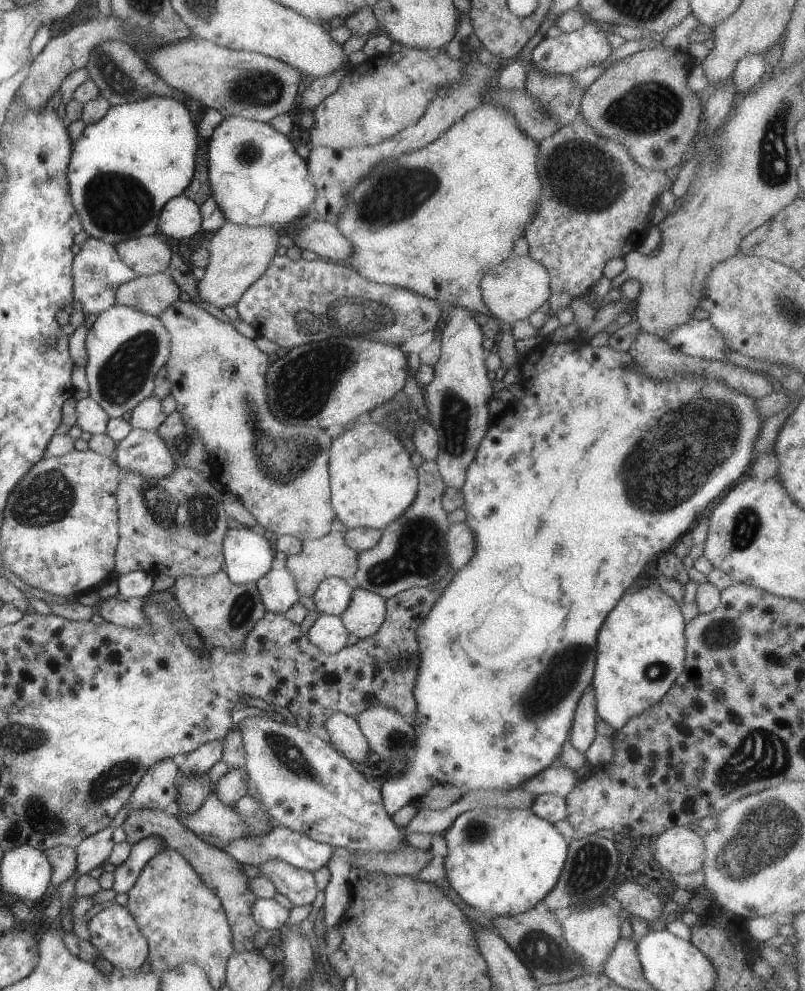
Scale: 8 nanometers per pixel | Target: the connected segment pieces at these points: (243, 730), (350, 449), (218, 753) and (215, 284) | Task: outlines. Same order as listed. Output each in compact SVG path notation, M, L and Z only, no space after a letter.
M268 717L244 718L239 729L245 754L243 767L252 787L258 790L265 812L280 827L350 851L390 854L409 845L386 812L380 790L330 742L313 735L302 724L290 726Z
M355 423L350 430L334 438L329 448L329 480L332 506L336 517L346 528L374 528L384 530L410 506L417 495L418 472L412 461L411 454L404 448L402 439L396 432L388 430L383 424Z
M218 738L217 741L206 742L187 754L186 761L179 767L180 775L189 777L194 776L194 774L208 773L210 768L222 758L224 739Z
M226 221L220 230L209 234L210 264L206 266L205 274L198 282L198 299L220 309L239 302L246 290L270 266L282 233L281 228L274 226L245 227Z

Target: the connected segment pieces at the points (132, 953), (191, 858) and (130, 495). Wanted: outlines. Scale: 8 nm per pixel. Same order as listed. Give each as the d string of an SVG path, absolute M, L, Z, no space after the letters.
M113 902L111 906L106 906L100 910L89 922L90 942L99 950L100 954L119 969L138 970L146 962L149 955L148 943L144 934L140 932L138 923L128 910L128 907Z
M142 808L142 810L134 810L132 814L121 824L126 833L126 842L133 845L148 836L162 836L165 841L165 847L176 850L194 867L198 876L202 878L202 882L214 890L214 894L218 894L222 908L226 913L228 924L232 930L233 948L236 952L256 952L260 950L254 943L257 932L262 928L254 922L252 918L252 906L258 900L248 886L248 876L242 870L242 866L229 855L224 849L214 848L199 837L193 830L186 828L180 820L176 820L172 811L158 812L158 810L150 810L150 808Z
M176 467L172 474L153 480L139 478L136 472L121 470L117 488L118 540L115 554L115 574L124 576L128 572L143 570L151 577L166 574L177 578L180 575L204 577L222 570L224 564L223 540L228 530L227 518L222 502L223 492L214 489L210 478L194 468Z

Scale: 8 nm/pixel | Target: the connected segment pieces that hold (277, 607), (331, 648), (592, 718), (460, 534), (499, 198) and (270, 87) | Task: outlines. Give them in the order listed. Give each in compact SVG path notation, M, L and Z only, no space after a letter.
M286 567L270 569L256 584L267 612L285 614L300 598L296 580Z
M322 613L307 632L310 642L324 654L336 654L348 644L342 616Z
M591 685L582 692L574 714L570 742L578 752L585 753L597 737L596 724L599 721L596 708L596 696Z
M466 522L452 523L446 532L446 556L452 570L462 568L474 554L474 536L470 524Z
M485 101L478 108L466 112L458 122L455 122L432 144L410 152L410 154L388 158L386 162L382 162L382 166L374 166L374 170L370 170L370 174L366 174L366 178L362 178L360 182L356 182L354 190L350 190L350 194L346 194L346 200L348 200L346 210L342 210L342 214L338 214L338 222L335 224L341 230L342 236L352 242L352 256L347 264L356 269L360 276L368 278L370 282L406 288L416 294L440 301L443 304L446 303L446 306L450 308L474 311L474 318L484 332L484 338L494 340L500 332L500 322L494 316L485 314L487 308L482 298L480 283L485 274L494 270L494 266L498 266L500 262L504 262L506 258L510 258L514 254L514 246L521 237L524 238L526 226L532 222L533 214L536 214L536 210L538 210L538 200L542 196L540 194L542 184L540 176L538 176L538 142L532 136L524 134L522 129L523 126L520 125L513 111L506 110L502 105Z
M190 36L174 44L143 53L144 60L168 86L200 100L222 116L240 116L269 122L275 116L289 113L298 102L305 75L294 66L262 53L224 48L203 38Z

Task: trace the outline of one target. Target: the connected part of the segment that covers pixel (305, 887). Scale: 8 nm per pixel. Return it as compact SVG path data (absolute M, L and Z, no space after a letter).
M268 860L266 864L260 864L258 870L294 906L311 904L318 896L319 889L316 887L314 873L309 873L304 868L296 868L281 860Z

